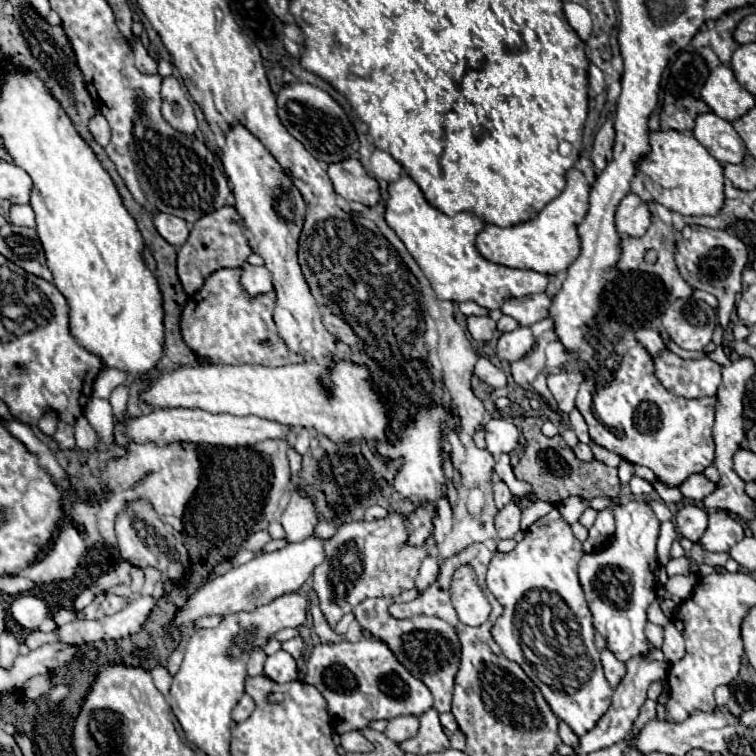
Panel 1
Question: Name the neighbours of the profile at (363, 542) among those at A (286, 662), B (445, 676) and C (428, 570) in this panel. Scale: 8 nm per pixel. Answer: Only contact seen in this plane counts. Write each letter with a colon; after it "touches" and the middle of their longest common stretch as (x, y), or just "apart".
A: apart
B: touches (367, 598)
C: touches (419, 568)

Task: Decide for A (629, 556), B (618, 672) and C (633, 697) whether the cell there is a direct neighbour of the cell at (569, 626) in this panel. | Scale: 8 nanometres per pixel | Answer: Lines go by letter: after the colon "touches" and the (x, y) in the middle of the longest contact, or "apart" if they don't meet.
A: touches (584, 594)
B: touches (603, 671)
C: touches (601, 716)

